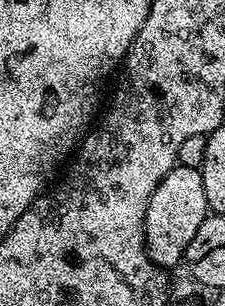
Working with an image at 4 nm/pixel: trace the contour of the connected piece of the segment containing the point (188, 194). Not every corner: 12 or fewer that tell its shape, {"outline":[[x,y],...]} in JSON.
{"outline":[[176,166],[148,202],[146,249],[170,270],[208,215],[204,178]]}

